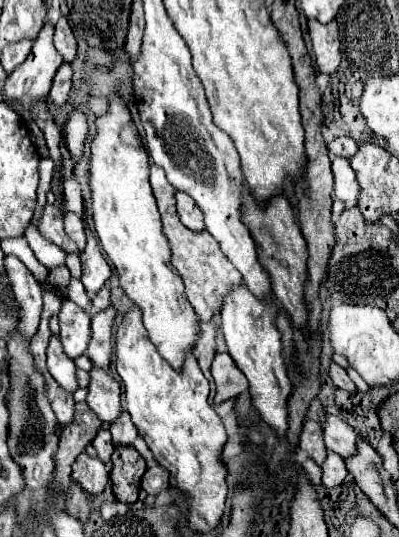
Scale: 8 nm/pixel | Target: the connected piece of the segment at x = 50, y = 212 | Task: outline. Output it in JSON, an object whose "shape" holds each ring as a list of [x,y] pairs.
{"shape":[[[47,205],[45,207],[45,213],[43,213],[43,219],[41,219],[41,225],[39,225],[39,229],[41,229],[41,235],[43,237],[47,237],[49,241],[53,241],[55,245],[59,245],[59,247],[63,247],[63,251],[65,253],[81,253],[79,249],[77,249],[77,245],[73,243],[73,241],[69,241],[69,237],[65,237],[65,231],[63,231],[63,213],[61,213],[61,217],[59,217],[59,209],[55,207],[55,205]]]}

